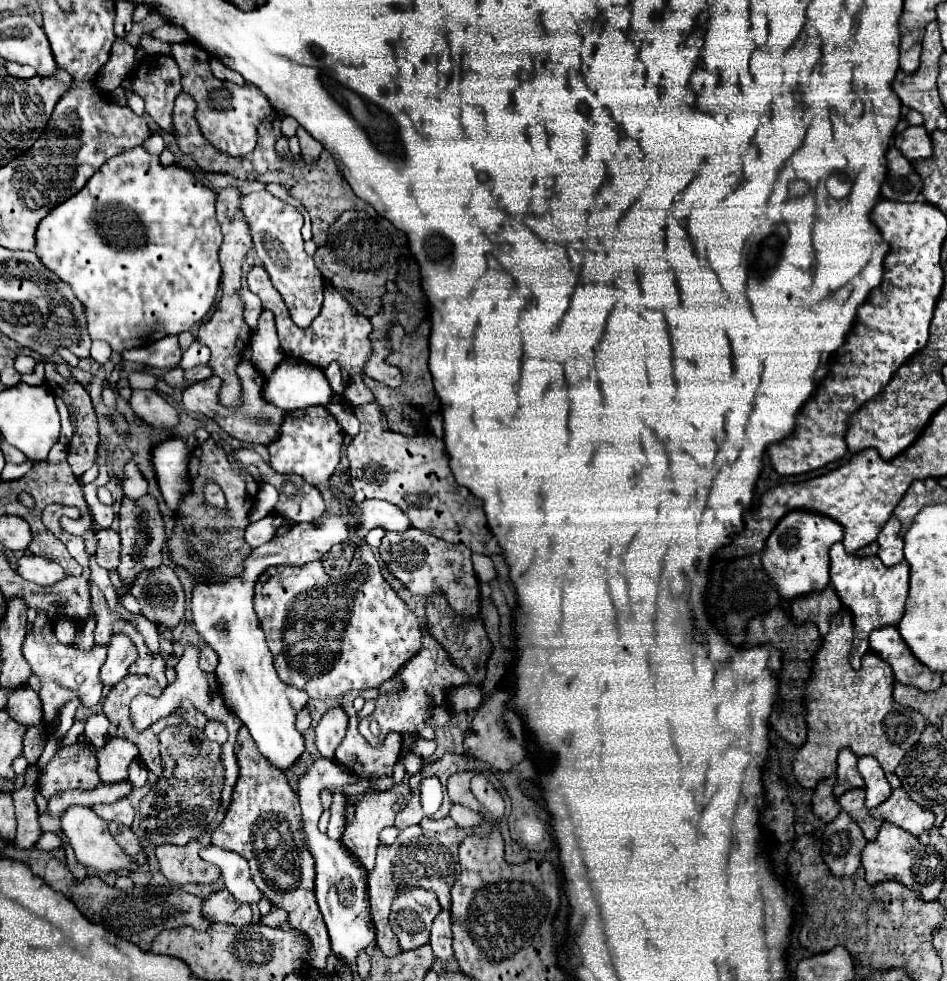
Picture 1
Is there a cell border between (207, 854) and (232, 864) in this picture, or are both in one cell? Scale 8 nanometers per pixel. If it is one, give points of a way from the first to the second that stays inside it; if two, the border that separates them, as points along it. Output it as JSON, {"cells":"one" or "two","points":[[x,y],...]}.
{"cells":"one","points":[[220,858]]}

